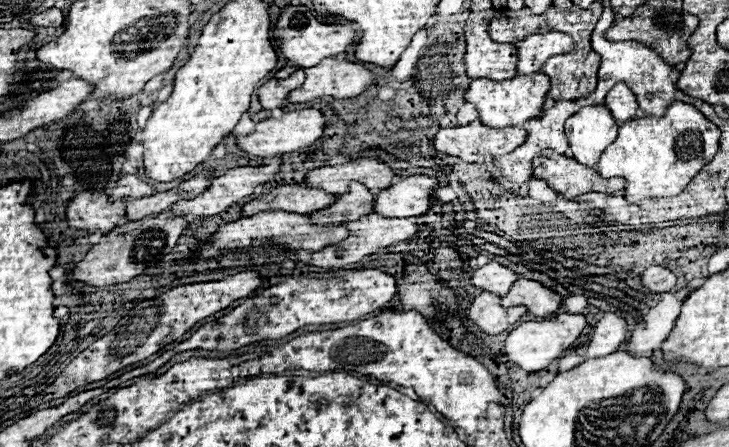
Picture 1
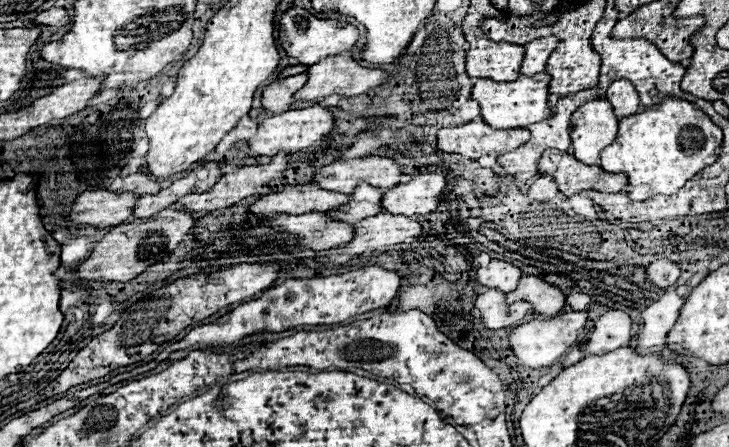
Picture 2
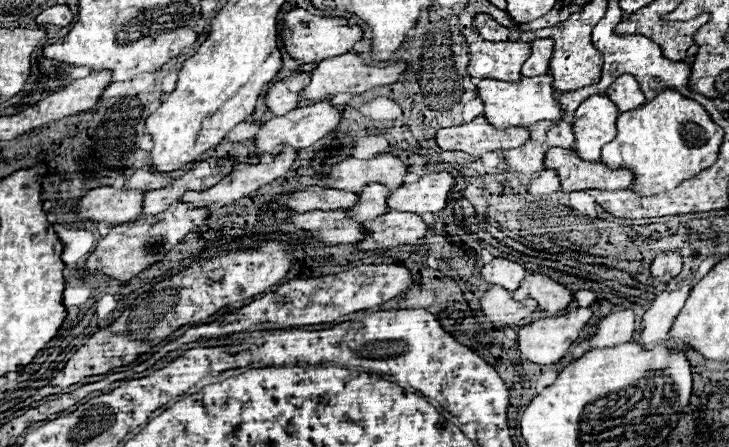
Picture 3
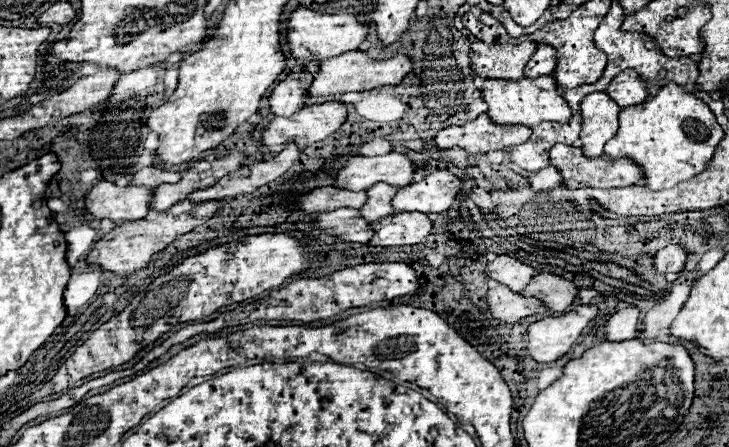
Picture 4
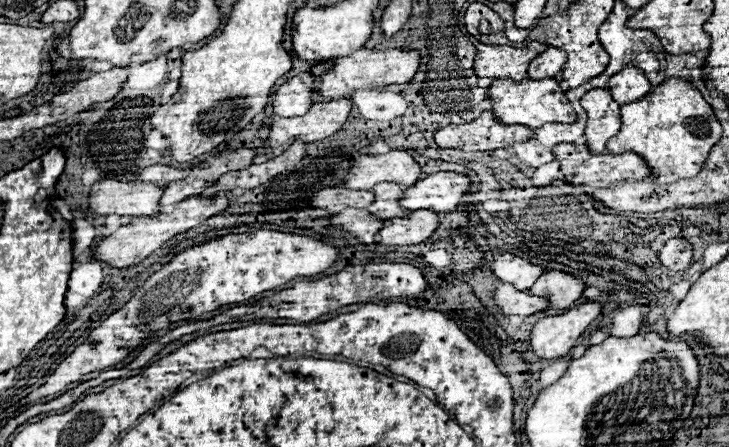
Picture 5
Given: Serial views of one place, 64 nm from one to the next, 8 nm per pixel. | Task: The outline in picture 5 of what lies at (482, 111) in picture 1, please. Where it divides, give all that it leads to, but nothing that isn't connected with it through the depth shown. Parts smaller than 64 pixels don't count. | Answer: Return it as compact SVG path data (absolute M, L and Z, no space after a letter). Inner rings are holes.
M544 78L544 80L494 80L488 92L488 98L492 100L494 116L502 124L524 124L532 130L548 124L548 122L562 122L572 124L576 122L576 112L570 106L566 94L560 90L560 84L556 78Z

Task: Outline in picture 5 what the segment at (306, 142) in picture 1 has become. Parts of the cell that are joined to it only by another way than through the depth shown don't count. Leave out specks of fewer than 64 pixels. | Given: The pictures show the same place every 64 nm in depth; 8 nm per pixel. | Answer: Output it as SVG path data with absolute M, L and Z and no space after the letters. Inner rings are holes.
M340 98L332 102L312 104L310 110L304 116L294 118L282 118L270 128L268 142L272 148L276 146L290 146L296 140L302 142L316 142L322 138L328 138L342 130L344 122L348 120L352 110L350 98Z

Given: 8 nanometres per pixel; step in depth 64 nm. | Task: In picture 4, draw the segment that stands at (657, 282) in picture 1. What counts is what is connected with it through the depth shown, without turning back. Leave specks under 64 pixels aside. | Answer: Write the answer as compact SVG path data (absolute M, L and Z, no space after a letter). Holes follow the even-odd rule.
M670 244L666 248L662 248L656 256L654 256L654 266L660 274L678 274L684 270L686 260L688 260L688 252L684 246L680 244Z

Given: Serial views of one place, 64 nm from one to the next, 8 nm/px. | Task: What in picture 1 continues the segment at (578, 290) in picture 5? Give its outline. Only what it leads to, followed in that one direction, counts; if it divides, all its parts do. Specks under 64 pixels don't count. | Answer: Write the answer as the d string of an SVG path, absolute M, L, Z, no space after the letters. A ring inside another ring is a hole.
M520 278L512 284L510 292L506 296L502 296L502 306L526 306L530 314L546 318L552 316L560 304L562 304L562 296L556 294L554 290L542 286L536 280L528 280L528 278Z

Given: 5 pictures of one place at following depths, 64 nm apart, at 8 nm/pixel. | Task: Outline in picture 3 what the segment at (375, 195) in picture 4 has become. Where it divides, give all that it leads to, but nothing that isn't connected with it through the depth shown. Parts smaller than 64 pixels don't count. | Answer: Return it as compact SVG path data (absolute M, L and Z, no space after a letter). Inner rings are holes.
M372 184L372 186L366 186L362 192L360 192L360 202L358 206L350 208L348 210L348 216L358 220L358 222L364 222L364 220L372 220L372 218L378 218L380 214L386 214L390 208L386 204L388 196L392 192L386 188L386 186L380 186L380 184Z

